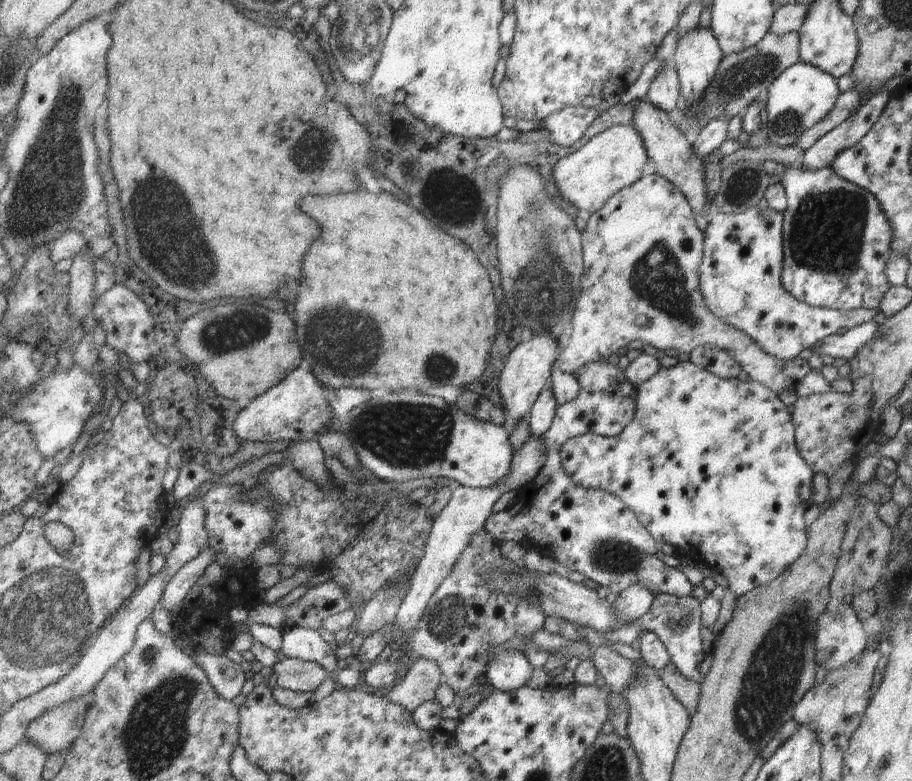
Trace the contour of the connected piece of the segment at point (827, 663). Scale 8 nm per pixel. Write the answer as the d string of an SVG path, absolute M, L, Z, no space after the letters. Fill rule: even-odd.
M840 603L835 611L823 612L815 622L815 664L827 671L837 670L863 652L868 638L850 605Z

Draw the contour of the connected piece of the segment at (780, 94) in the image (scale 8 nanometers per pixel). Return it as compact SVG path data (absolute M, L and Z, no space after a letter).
M796 61L788 66L779 76L772 80L766 90L765 116L767 141L773 142L775 146L789 146L799 138L800 132L807 130L811 125L823 116L827 116L837 96L837 79L830 74L815 68L812 64Z

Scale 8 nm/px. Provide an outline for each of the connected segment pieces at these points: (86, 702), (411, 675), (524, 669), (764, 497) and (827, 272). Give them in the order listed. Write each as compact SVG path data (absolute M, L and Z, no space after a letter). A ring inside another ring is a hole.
M91 695L47 710L31 722L26 732L26 740L37 744L47 754L63 749L71 750L82 735L90 705Z
M425 656L414 657L401 680L391 688L386 697L414 713L426 702L436 700L437 688L444 682L444 674L433 660Z
M505 650L490 660L485 676L494 690L515 692L533 676L533 666L525 653Z
M680 361L671 368L661 368L638 388L638 411L631 424L617 436L587 433L568 440L561 450L562 461L567 474L575 484L585 488L603 489L618 496L635 511L643 526L662 544L671 544L677 557L685 556L695 562L703 562L714 572L721 574L727 580L727 589L736 598L745 595L754 588L766 586L776 576L790 568L799 559L806 544L807 528L803 523L803 512L812 504L811 477L813 473L797 452L790 414L779 397L769 388L753 380L740 381L737 377L723 379L714 373L695 364L693 361Z
M798 163L784 167L780 182L787 204L781 213L781 288L797 300L815 308L827 308L837 312L877 309L883 293L889 286L884 268L891 242L891 228L879 208L877 199L864 188L837 176L830 166L819 170L807 170L801 168Z

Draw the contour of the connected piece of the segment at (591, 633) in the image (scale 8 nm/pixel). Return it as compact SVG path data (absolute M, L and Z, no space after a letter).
M670 594L656 595L651 610L632 625L621 628L621 630L615 630L615 632L610 630L606 634L603 631L597 632L597 629L585 627L586 638L589 640L593 652L595 652L601 646L611 647L613 644L627 644L631 646L637 640L637 636L640 636L643 631L655 632L671 653L672 662L679 667L679 670L687 678L702 683L701 664L706 659L703 654L703 640L701 640L701 628L705 625L701 605L699 600L693 596L677 597Z

